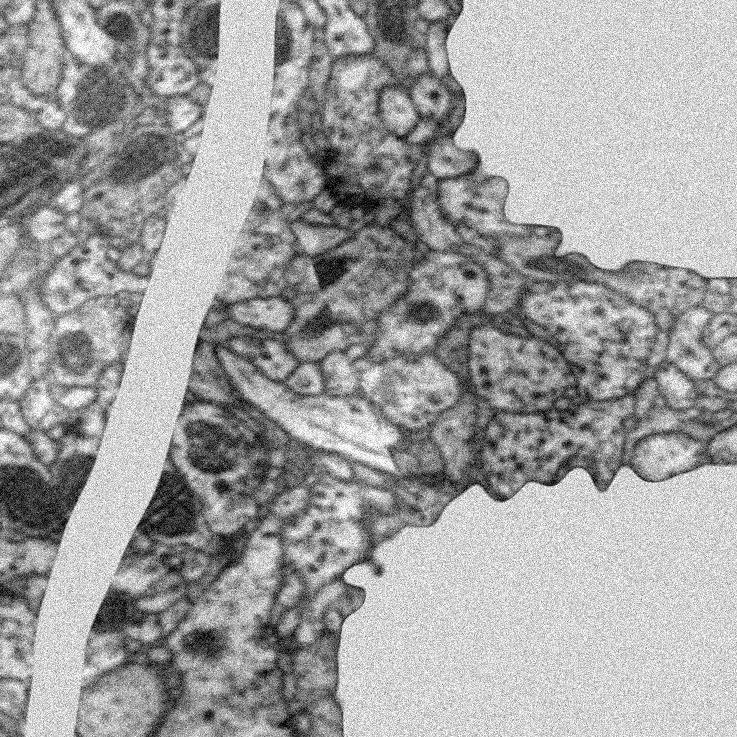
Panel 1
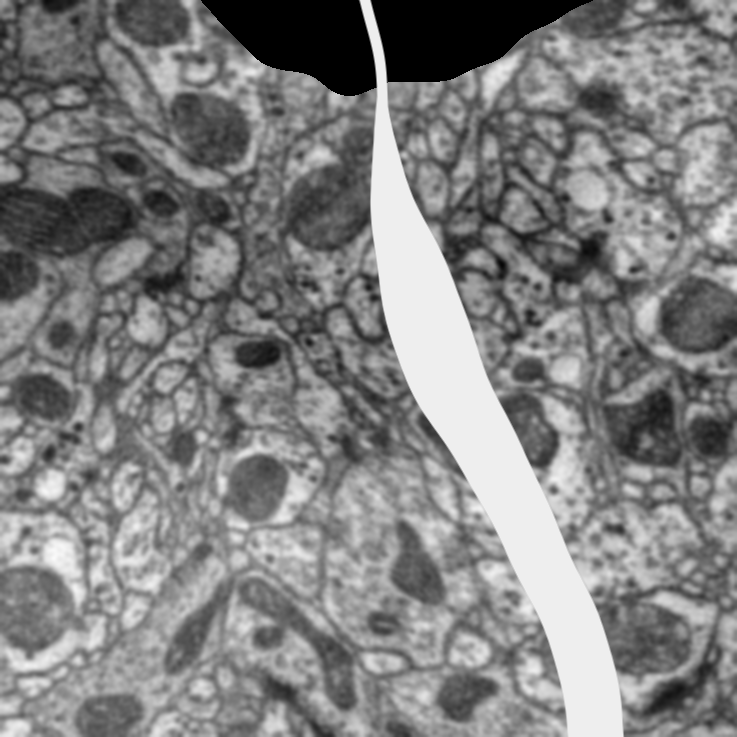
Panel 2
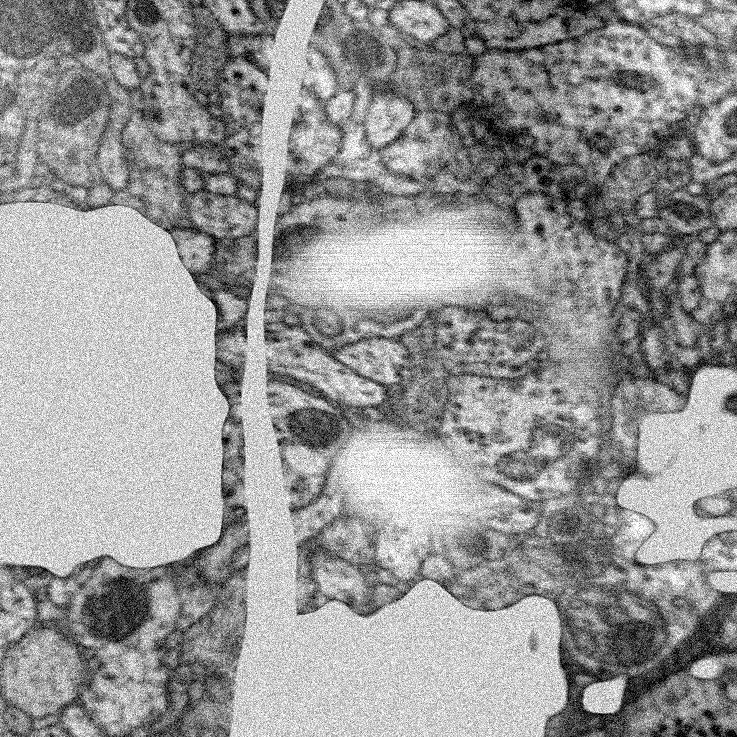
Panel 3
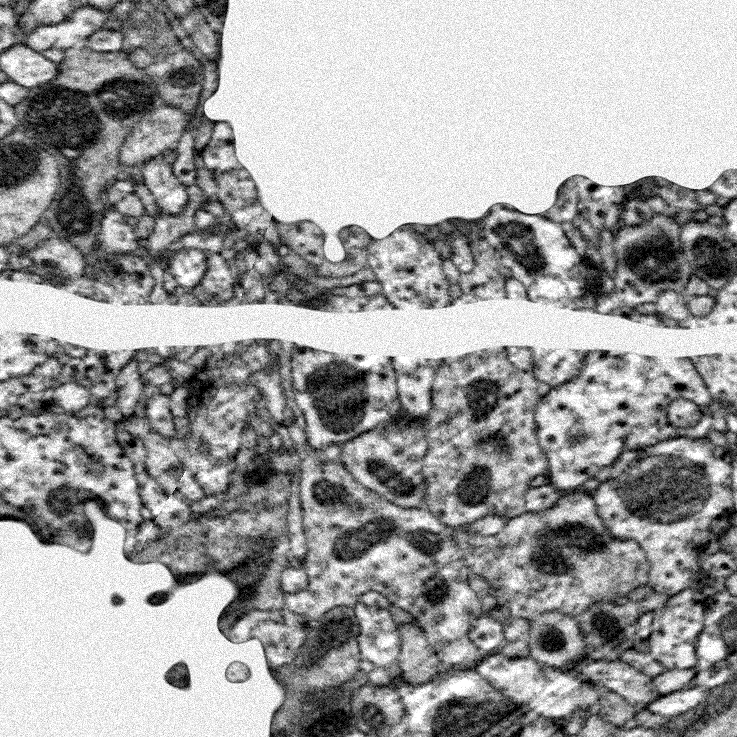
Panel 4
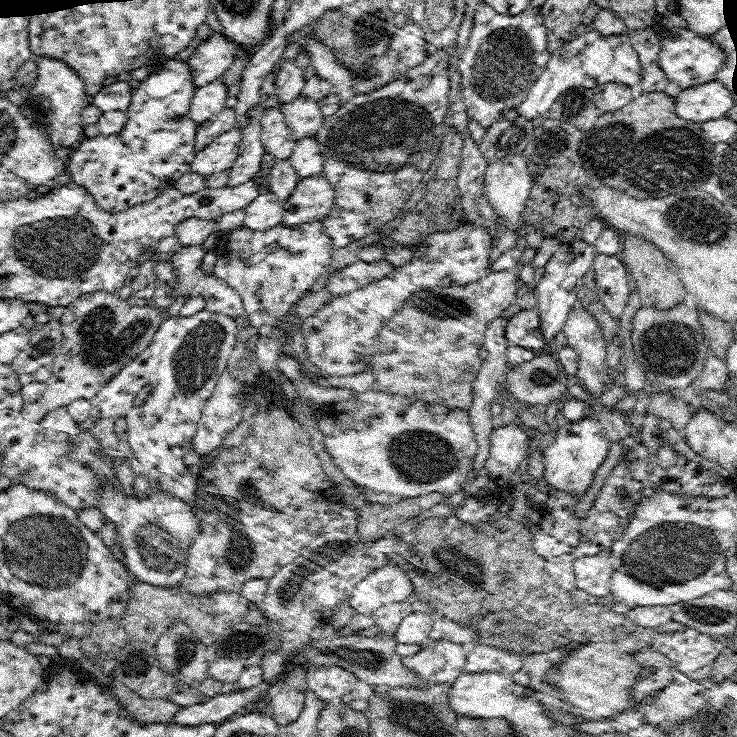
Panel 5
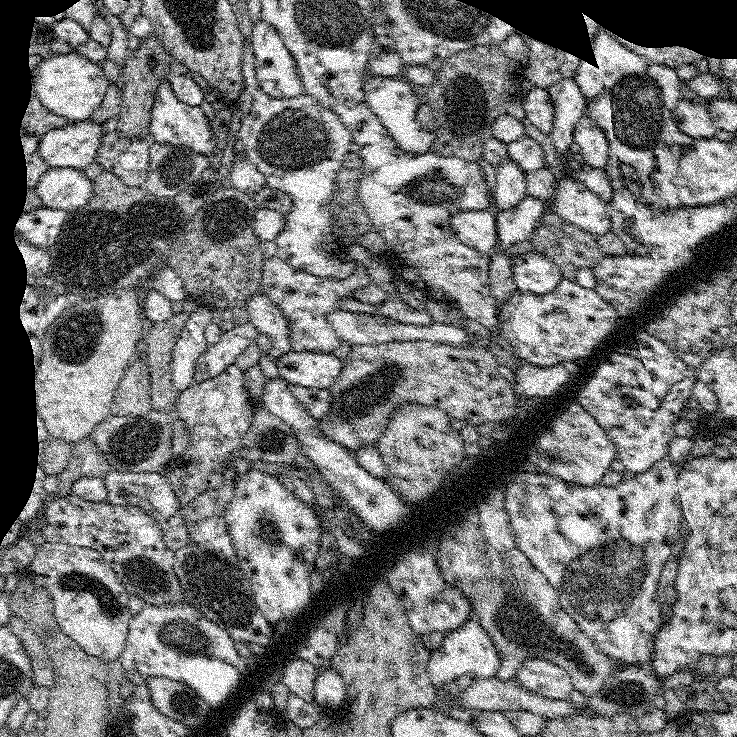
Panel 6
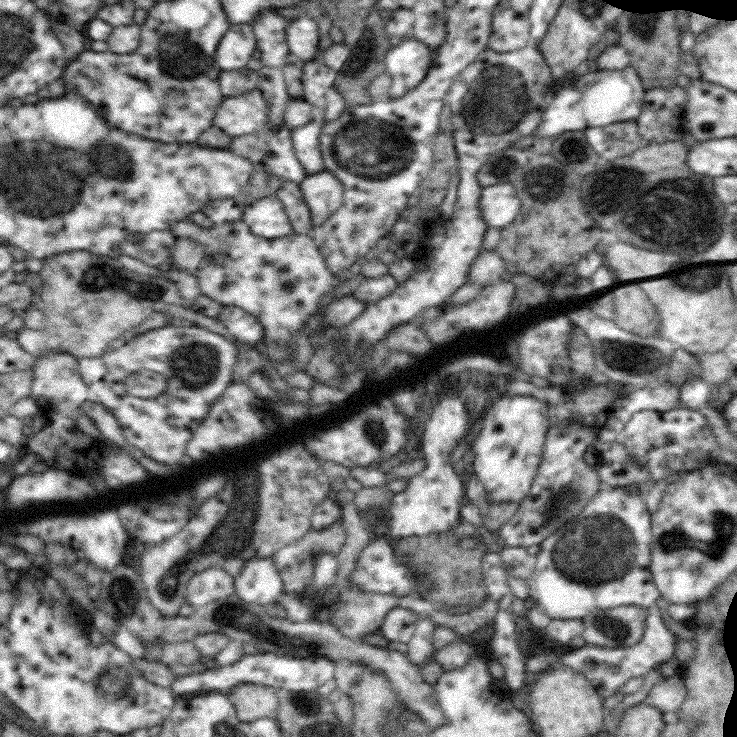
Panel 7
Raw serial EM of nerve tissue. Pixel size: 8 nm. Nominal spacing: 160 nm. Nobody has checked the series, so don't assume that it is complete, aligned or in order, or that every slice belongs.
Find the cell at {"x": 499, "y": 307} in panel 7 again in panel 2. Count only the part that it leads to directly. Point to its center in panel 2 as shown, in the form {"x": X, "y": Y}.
{"x": 253, "y": 372}

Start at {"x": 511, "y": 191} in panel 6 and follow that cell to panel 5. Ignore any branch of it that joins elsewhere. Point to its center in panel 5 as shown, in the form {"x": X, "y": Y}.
{"x": 306, "y": 158}

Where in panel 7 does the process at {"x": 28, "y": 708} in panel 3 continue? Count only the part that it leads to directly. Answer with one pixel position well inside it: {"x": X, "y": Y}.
{"x": 564, "y": 708}

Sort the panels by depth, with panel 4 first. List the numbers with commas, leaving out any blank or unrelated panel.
4, 2, 5, 7, 6, 1, 3

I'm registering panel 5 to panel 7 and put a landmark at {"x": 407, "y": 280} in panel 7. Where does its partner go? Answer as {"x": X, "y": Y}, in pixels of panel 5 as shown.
{"x": 423, "y": 263}

